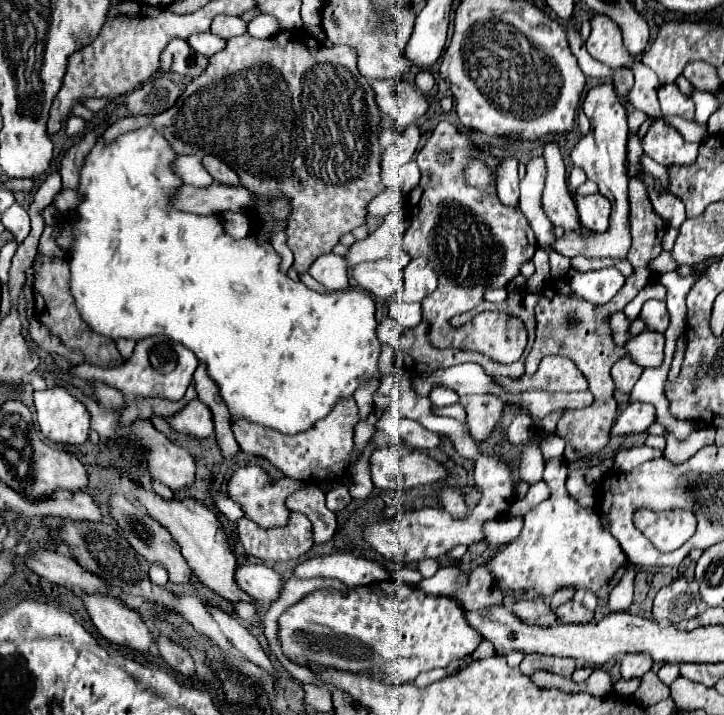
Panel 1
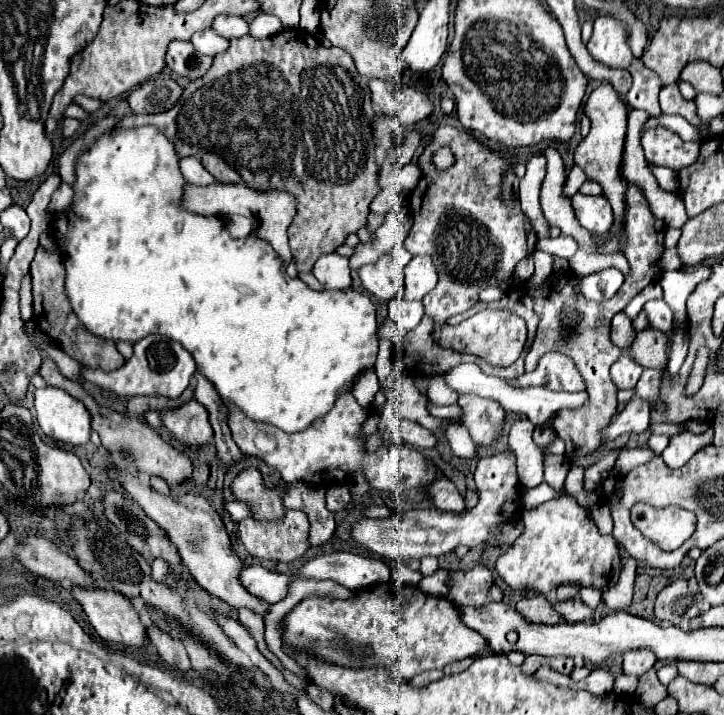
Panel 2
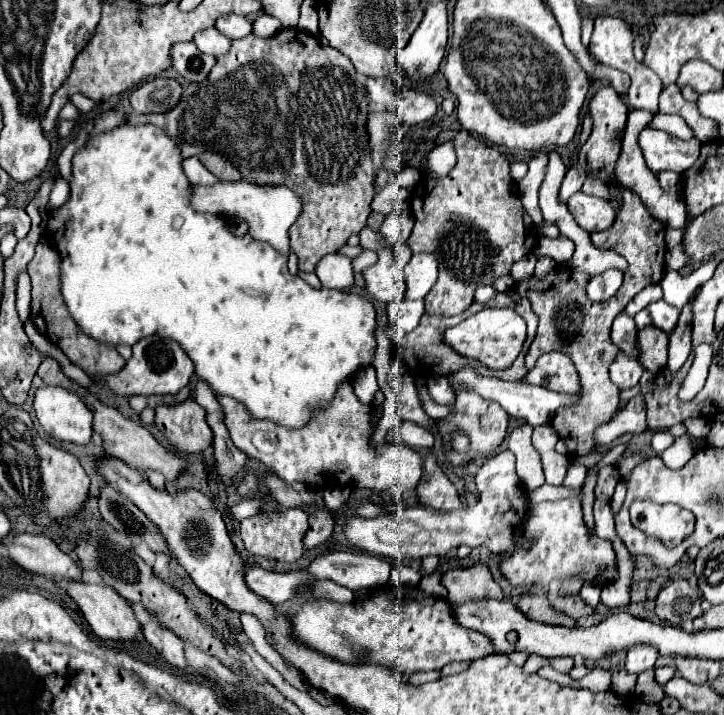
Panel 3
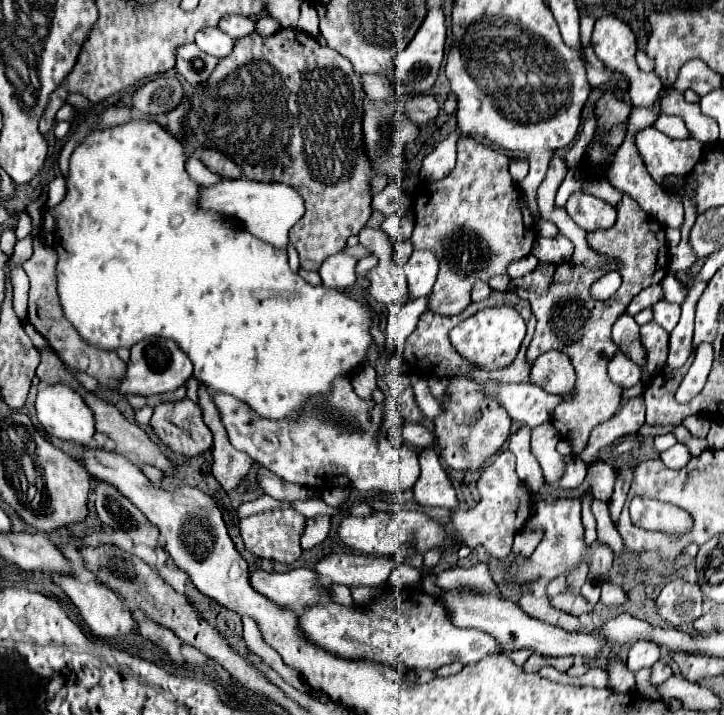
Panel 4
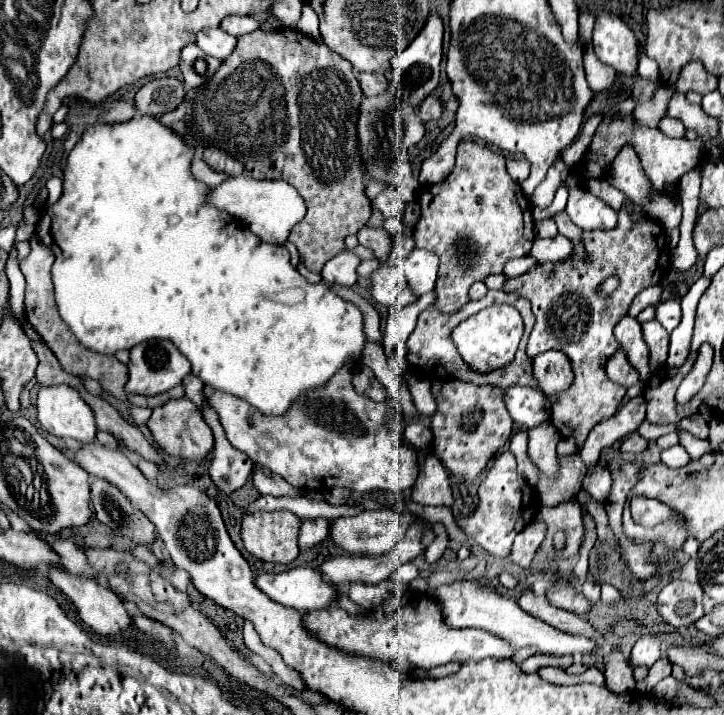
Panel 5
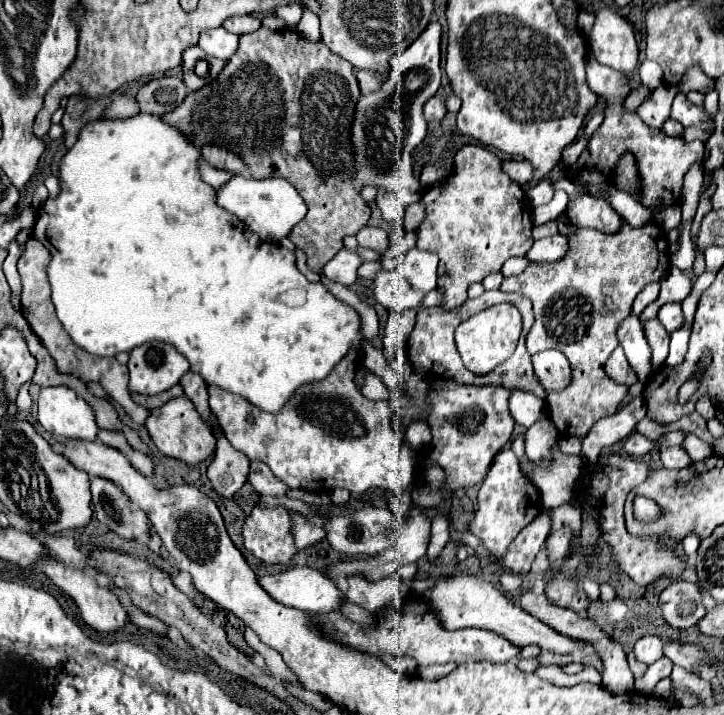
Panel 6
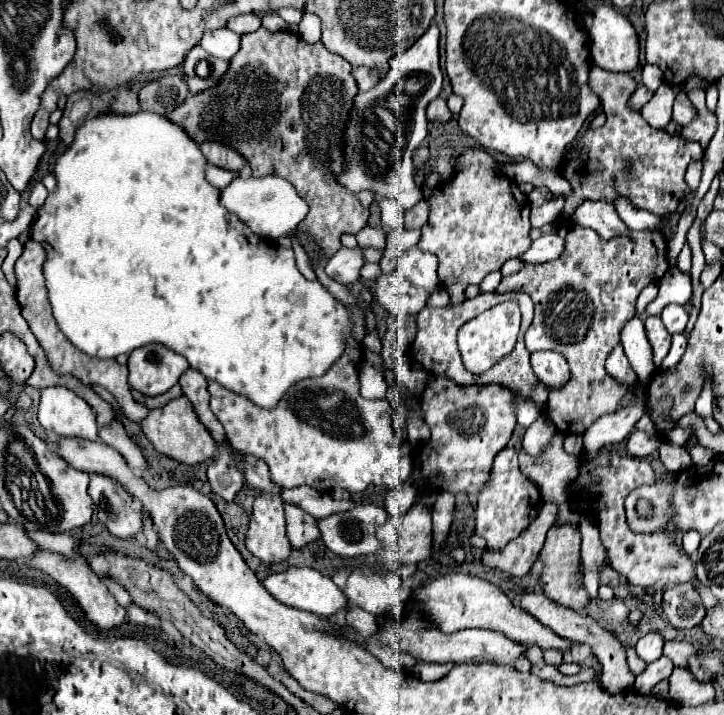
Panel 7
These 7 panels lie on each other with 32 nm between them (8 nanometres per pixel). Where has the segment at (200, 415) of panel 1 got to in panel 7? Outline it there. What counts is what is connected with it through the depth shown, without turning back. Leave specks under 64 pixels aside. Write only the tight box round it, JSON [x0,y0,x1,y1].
[140,396,216,464]

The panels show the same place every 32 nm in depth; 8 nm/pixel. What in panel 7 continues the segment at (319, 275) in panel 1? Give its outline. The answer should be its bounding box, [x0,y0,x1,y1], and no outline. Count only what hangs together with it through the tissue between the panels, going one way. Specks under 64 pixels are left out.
[326,248,364,286]

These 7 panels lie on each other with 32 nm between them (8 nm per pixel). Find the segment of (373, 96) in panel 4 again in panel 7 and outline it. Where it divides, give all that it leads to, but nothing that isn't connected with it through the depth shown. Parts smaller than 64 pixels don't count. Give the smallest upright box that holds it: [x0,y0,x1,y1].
[352,66,380,92]

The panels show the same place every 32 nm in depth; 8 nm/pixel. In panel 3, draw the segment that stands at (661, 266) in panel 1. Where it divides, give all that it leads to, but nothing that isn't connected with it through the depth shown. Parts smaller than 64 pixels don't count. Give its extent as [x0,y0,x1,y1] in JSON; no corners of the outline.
[666,248,688,270]

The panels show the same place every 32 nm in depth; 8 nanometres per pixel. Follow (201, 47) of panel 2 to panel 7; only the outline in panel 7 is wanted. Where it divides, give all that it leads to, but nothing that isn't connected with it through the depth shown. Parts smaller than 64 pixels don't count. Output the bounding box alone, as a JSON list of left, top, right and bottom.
[200,28,240,60]

